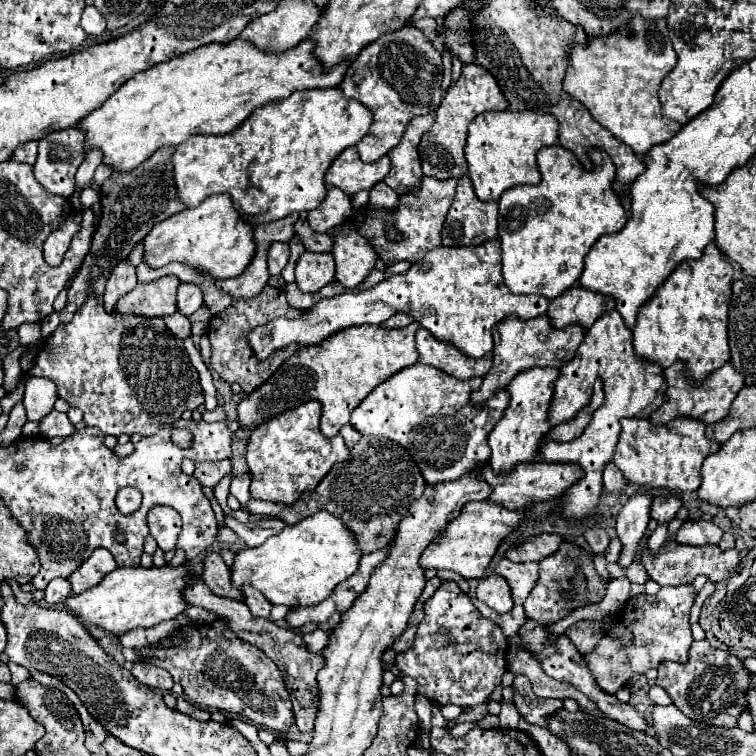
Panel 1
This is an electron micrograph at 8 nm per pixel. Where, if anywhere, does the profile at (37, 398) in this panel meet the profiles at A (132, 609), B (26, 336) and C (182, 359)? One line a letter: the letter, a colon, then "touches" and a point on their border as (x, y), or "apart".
A: apart
B: apart
C: touches (49, 379)

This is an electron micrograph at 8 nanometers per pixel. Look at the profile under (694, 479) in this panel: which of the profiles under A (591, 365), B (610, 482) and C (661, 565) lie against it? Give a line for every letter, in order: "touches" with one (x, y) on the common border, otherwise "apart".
A: touches (620, 430)
B: touches (620, 470)
C: apart

